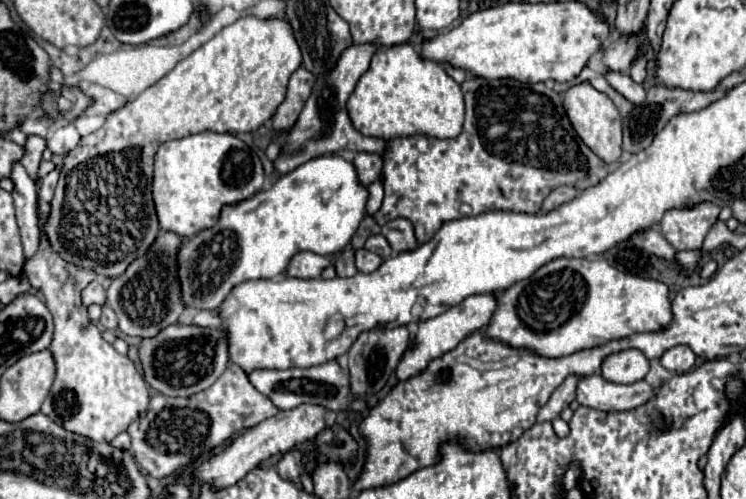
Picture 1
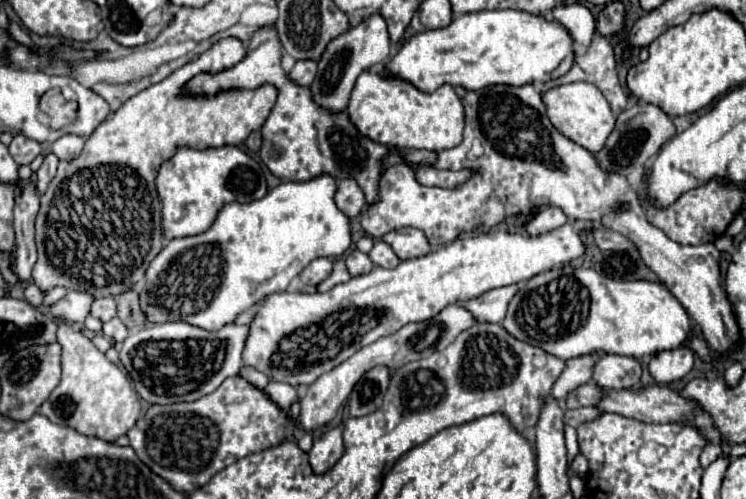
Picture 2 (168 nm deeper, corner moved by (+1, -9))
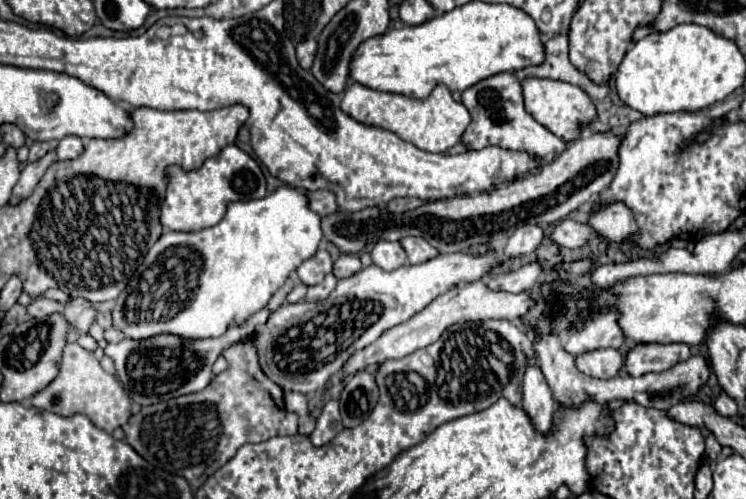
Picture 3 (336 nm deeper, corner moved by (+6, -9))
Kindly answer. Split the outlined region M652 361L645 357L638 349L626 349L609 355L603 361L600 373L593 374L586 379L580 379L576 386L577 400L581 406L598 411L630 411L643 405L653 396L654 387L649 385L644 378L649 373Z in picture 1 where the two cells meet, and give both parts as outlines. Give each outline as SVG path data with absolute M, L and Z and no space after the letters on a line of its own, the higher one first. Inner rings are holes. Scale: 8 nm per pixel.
M626 349L609 355L603 361L600 373L606 381L617 384L631 384L644 380L652 361L638 349Z
M601 373L580 379L576 386L577 400L581 406L598 411L630 411L643 405L653 396L654 387L645 380L631 384L606 381Z

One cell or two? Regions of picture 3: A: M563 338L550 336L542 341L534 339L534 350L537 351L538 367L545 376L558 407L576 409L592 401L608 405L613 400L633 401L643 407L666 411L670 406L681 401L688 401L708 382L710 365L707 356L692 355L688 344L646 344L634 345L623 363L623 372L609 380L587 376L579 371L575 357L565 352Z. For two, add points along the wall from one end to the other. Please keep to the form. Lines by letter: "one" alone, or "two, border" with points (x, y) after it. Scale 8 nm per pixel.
A: two, border (691, 354), (686, 359), (678, 361), (662, 371), (642, 373), (638, 376), (623, 372)

